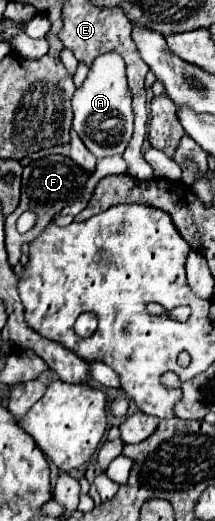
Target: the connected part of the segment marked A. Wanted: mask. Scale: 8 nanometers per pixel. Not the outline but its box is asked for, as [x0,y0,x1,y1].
[73,53,133,157]

